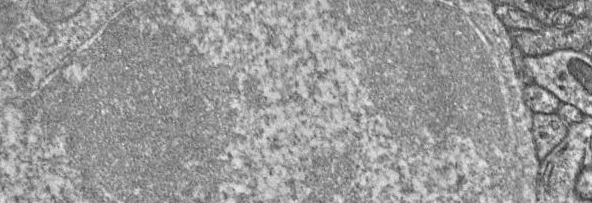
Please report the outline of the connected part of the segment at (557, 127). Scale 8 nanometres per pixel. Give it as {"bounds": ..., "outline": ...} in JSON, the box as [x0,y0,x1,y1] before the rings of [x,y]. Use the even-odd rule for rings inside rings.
{"bounds":[533,112,568,162],"outline":[[[556,112],[533,114],[533,136],[541,162],[566,137],[568,126]]]}

